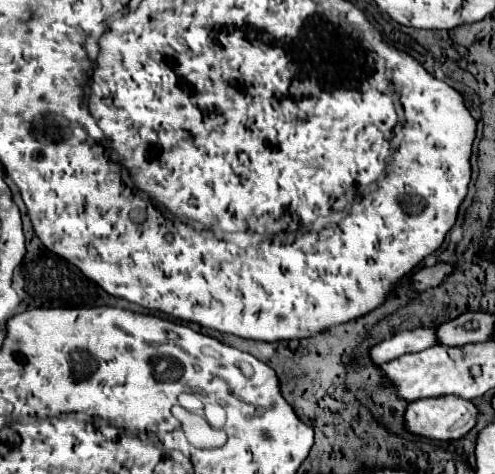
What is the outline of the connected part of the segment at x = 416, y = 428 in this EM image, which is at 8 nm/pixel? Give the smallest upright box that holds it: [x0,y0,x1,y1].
[403,397,479,441]

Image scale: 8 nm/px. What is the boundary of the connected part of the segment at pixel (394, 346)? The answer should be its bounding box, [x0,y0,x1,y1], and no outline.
[369,329,437,365]

